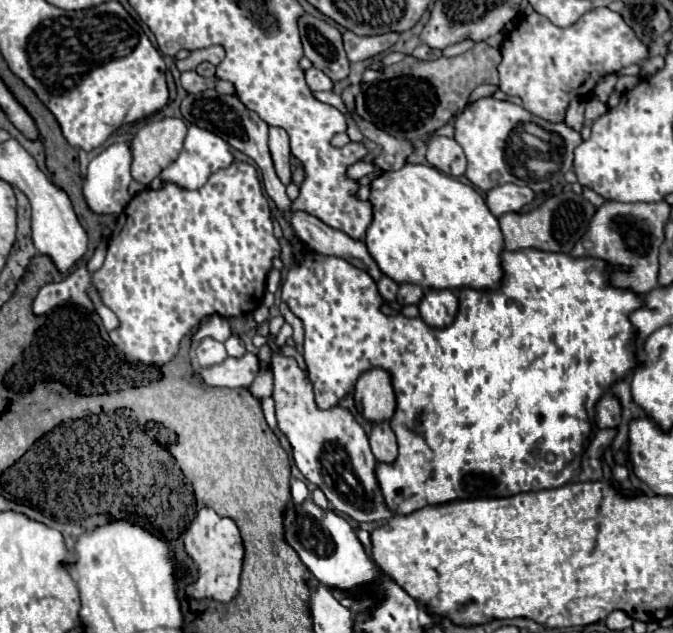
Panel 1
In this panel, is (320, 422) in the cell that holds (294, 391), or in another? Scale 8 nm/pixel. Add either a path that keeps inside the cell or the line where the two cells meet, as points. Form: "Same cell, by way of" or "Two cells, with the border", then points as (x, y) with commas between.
Same cell, by way of (300, 411)

